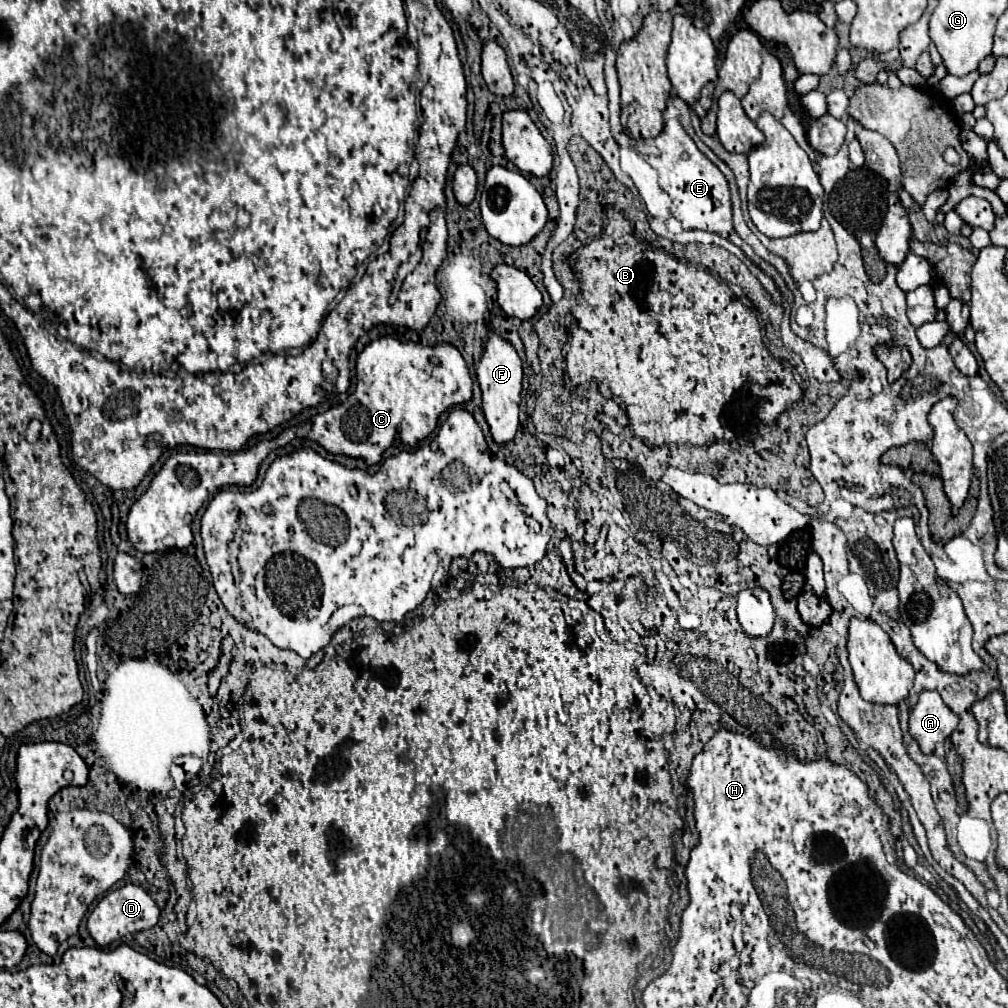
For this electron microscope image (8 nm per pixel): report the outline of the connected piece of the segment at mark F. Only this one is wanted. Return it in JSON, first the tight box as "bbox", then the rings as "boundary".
{"bbox":[476,334,522,446],"boundary":[[[490,334],[484,348],[484,356],[476,366],[476,376],[482,388],[482,410],[490,426],[490,434],[496,444],[504,446],[506,442],[514,440],[518,430],[518,404],[522,390],[522,362],[512,344],[496,334]]]}

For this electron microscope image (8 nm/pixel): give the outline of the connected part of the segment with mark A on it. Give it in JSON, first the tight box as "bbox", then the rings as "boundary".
{"bbox":[908,692,958,754],"boundary":[[[922,692],[918,698],[918,704],[912,708],[910,712],[910,720],[908,720],[908,730],[910,736],[918,742],[922,754],[932,754],[936,744],[942,744],[958,726],[958,716],[942,702],[938,692]]]}

